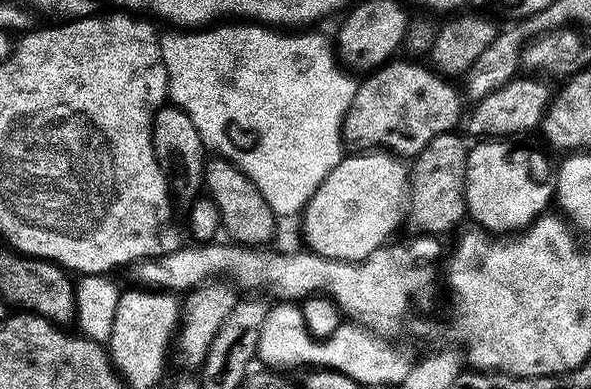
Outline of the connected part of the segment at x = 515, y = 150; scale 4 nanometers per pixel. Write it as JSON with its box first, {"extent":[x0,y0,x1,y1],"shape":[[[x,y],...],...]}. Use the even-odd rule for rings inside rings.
{"extent":[466,139,555,233],"shape":[[[483,139],[466,152],[466,209],[481,230],[491,233],[525,231],[551,206],[555,168],[541,146],[525,147],[522,141]]]}

